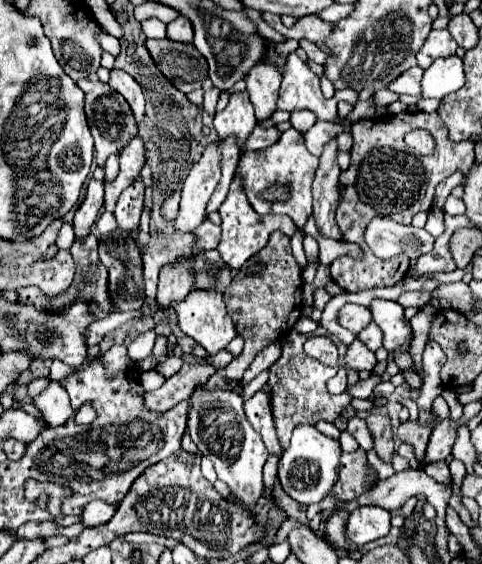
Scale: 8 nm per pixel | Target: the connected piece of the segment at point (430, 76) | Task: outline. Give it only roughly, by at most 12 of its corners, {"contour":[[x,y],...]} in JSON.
{"contour":[[463,59],[435,61],[423,75],[423,95],[400,95],[415,105],[420,99],[443,99],[465,83]]}

